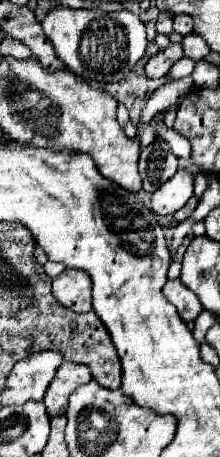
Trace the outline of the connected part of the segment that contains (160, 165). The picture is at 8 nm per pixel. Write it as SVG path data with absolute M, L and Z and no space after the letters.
M154 140L140 154L140 176L146 192L158 190L178 170L178 158L164 140Z

